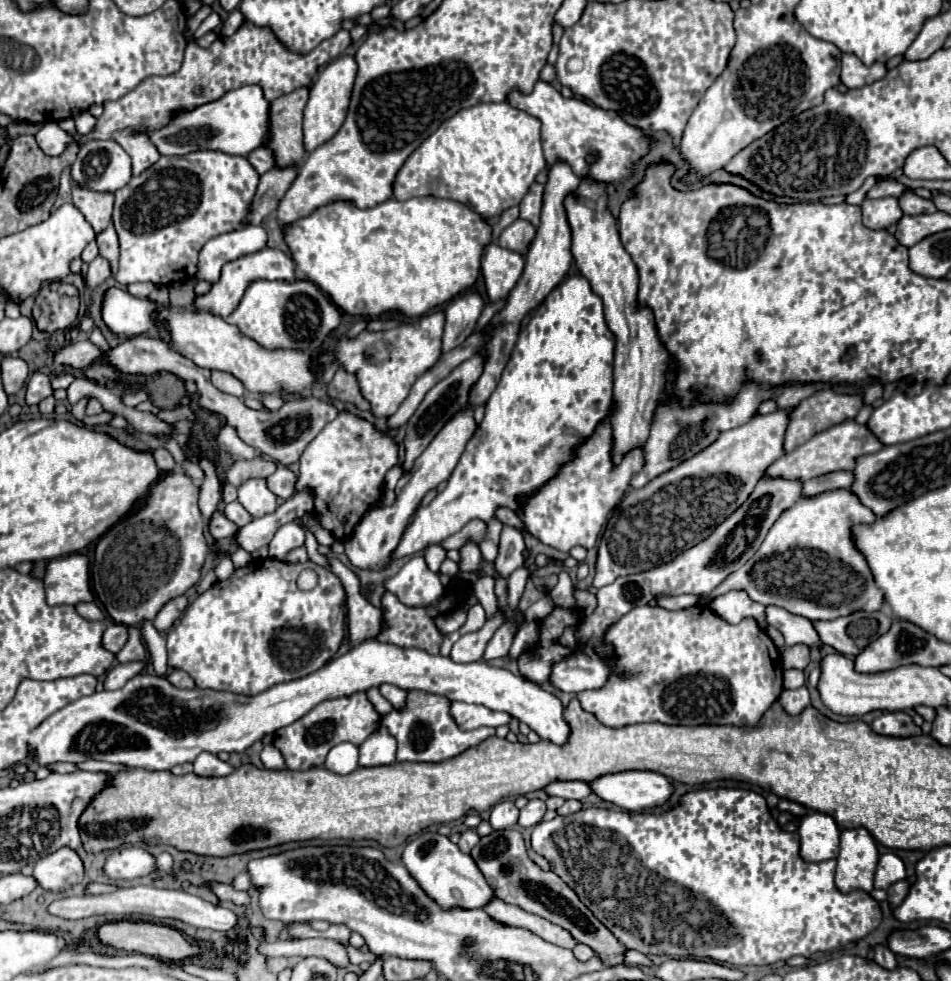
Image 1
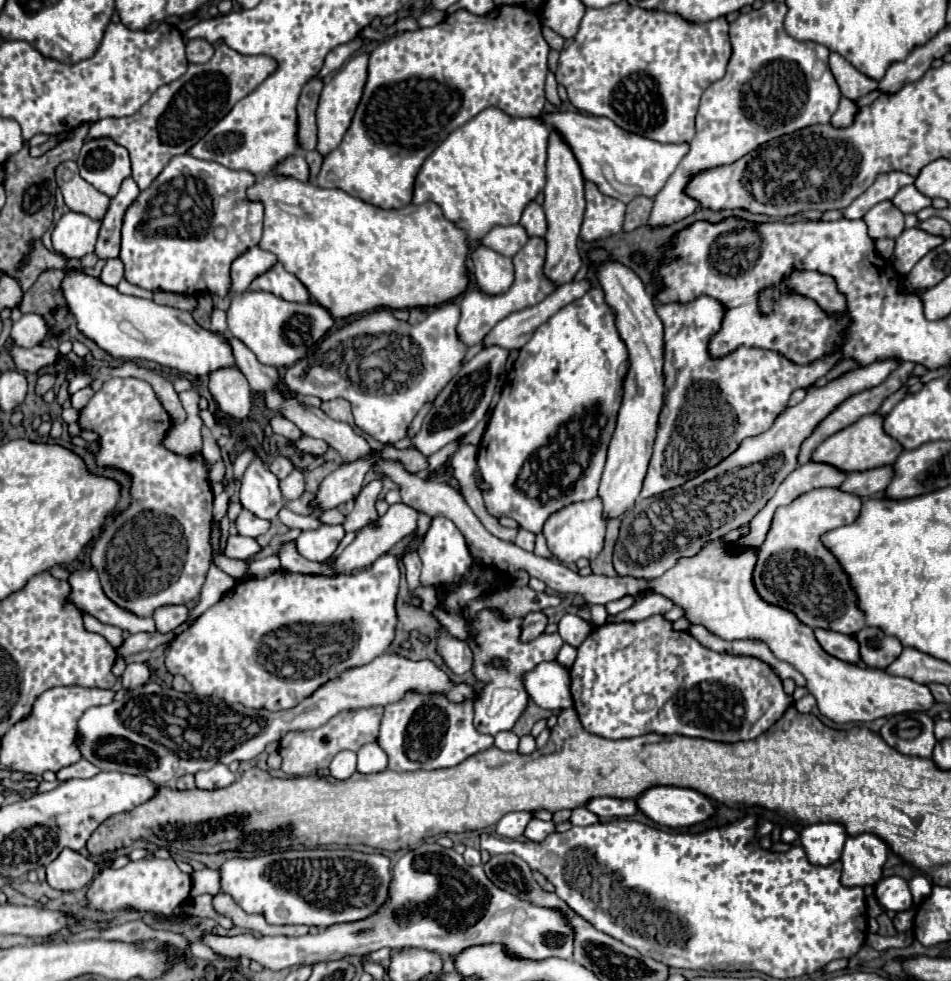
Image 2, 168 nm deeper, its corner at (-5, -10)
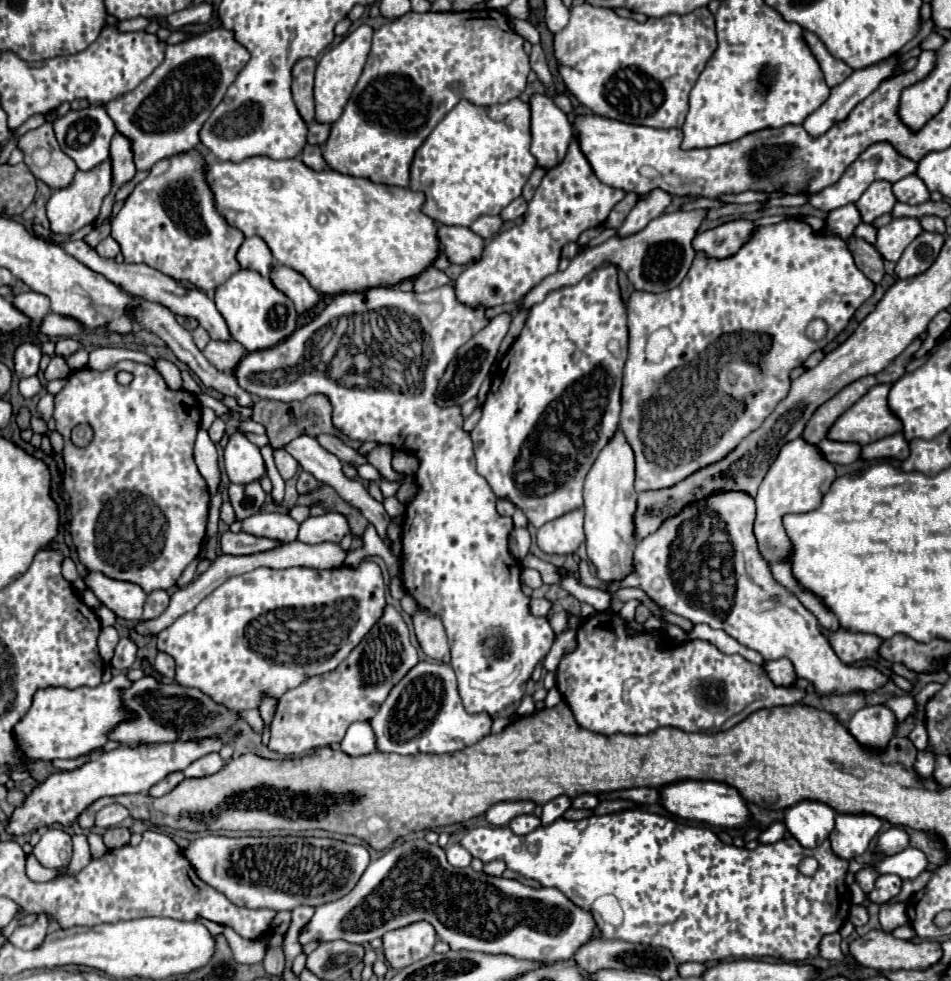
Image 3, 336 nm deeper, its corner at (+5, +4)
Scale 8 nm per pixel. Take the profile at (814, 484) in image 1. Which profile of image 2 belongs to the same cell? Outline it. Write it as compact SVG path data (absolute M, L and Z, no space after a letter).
M884 466L884 468L866 470L866 472L850 472L838 488L842 492L848 492L860 498L870 498L882 492L890 480L892 480L892 468Z

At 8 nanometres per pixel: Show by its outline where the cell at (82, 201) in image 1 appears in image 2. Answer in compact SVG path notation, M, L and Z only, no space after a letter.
M62 162L56 170L56 180L70 210L86 214L92 220L102 220L106 216L110 198L80 178L76 162Z

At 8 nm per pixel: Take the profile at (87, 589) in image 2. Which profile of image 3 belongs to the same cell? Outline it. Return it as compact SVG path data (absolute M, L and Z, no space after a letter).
M90 572L86 578L88 588L96 598L124 620L140 620L146 592L132 582L116 582L100 572Z

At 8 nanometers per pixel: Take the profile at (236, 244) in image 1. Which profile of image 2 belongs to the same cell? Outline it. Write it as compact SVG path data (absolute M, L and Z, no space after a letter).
M260 246L248 248L244 254L240 254L234 264L230 264L230 292L238 294L248 290L250 282L270 270L276 264L276 256L268 250L262 250Z

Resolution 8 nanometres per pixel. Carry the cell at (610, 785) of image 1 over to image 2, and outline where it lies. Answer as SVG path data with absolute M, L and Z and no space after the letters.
M650 786L636 798L638 810L668 828L686 828L712 816L714 806L704 794L678 786Z

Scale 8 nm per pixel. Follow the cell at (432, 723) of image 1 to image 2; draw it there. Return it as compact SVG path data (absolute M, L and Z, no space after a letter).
M408 692L400 702L388 704L378 736L380 748L388 754L388 768L396 772L450 768L464 762L468 756L490 748L494 738L476 732L472 726L474 708L470 704L472 702L452 704L444 694L416 692Z

